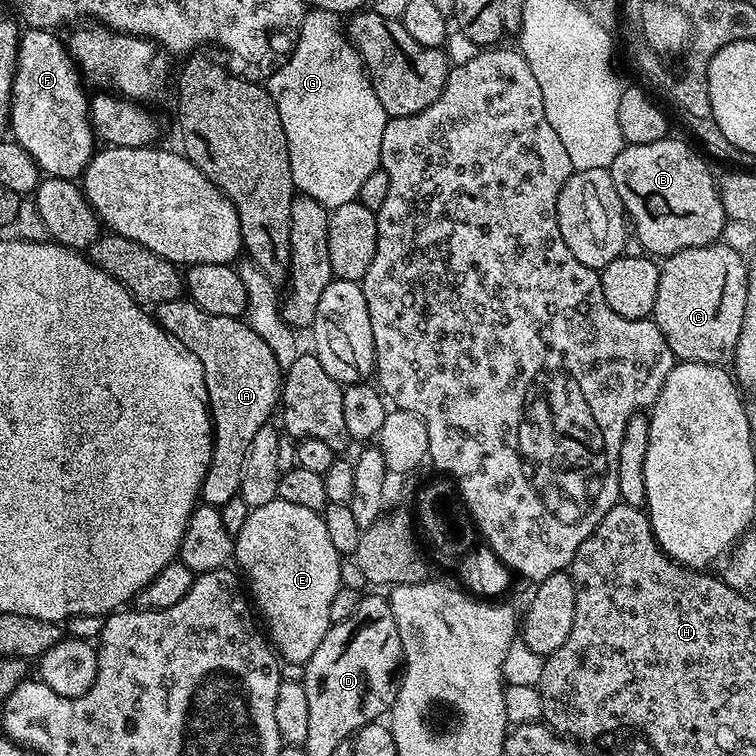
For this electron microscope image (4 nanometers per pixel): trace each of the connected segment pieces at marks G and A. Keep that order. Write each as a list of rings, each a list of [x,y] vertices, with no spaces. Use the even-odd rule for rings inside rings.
[[[305,11],[288,61],[266,80],[286,130],[297,189],[329,210],[357,199],[362,182],[380,168],[382,130],[390,119],[340,20],[334,12]]]
[[[190,298],[155,305],[154,319],[191,355],[196,356],[198,362],[202,362],[204,381],[208,387],[208,407],[212,413],[214,439],[210,466],[202,484],[200,500],[205,504],[217,506],[225,504],[240,492],[240,484],[244,481],[246,454],[250,450],[250,442],[254,442],[254,434],[258,434],[258,430],[262,430],[262,426],[273,419],[272,411],[277,411],[282,391],[282,369],[274,351],[270,350],[267,342],[247,322],[234,316],[210,314]]]

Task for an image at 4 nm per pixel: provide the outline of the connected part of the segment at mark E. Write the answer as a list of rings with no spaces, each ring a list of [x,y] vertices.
[[[269,498],[266,506],[258,506],[249,511],[242,530],[234,534],[234,560],[235,563],[240,563],[239,571],[246,581],[255,611],[279,659],[290,664],[307,664],[314,650],[318,650],[318,642],[326,638],[332,627],[330,602],[342,587],[342,553],[334,550],[334,542],[330,542],[330,533],[326,530],[323,515],[314,510],[306,510],[306,506],[294,506],[294,502]]]

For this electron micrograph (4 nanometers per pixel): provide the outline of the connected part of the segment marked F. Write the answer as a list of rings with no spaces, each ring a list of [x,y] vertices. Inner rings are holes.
[[[30,27],[20,33],[16,76],[12,80],[10,132],[16,143],[38,162],[41,173],[75,181],[83,177],[85,166],[92,161],[98,140],[88,117],[90,96],[84,93],[78,65],[65,41],[56,35],[46,28]]]

